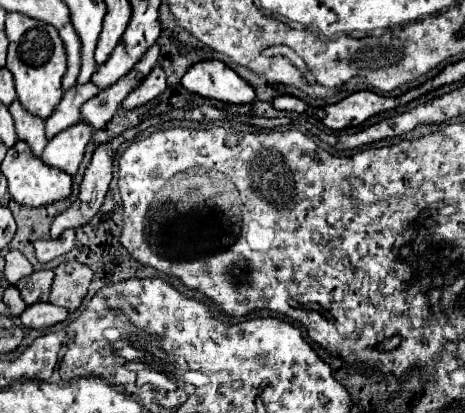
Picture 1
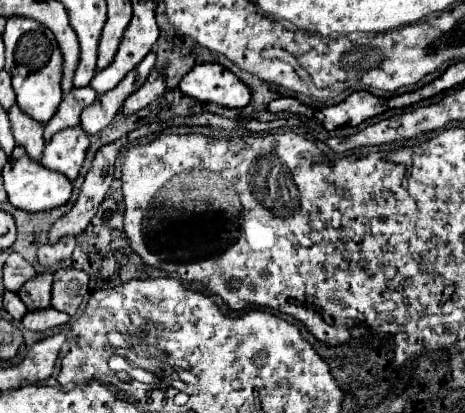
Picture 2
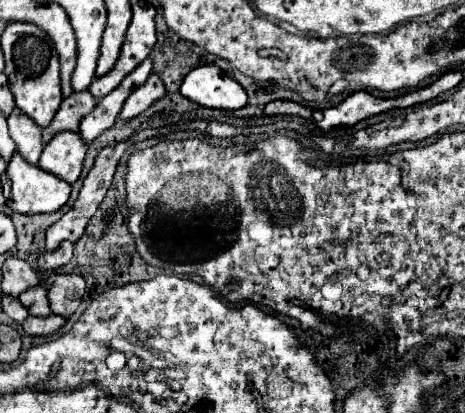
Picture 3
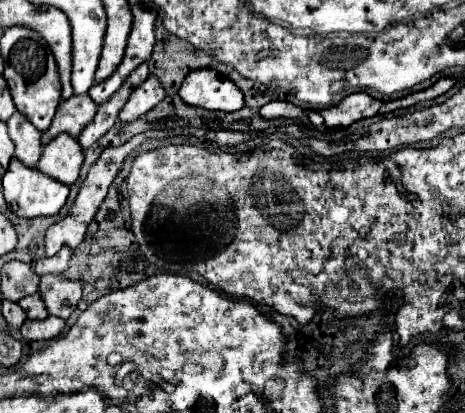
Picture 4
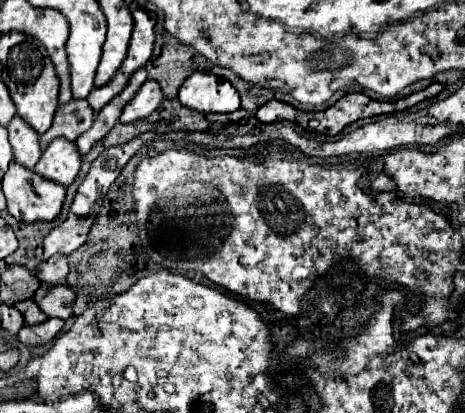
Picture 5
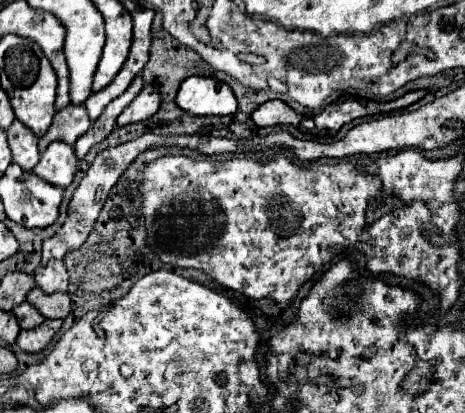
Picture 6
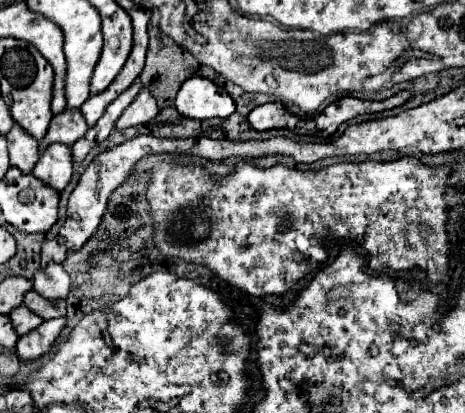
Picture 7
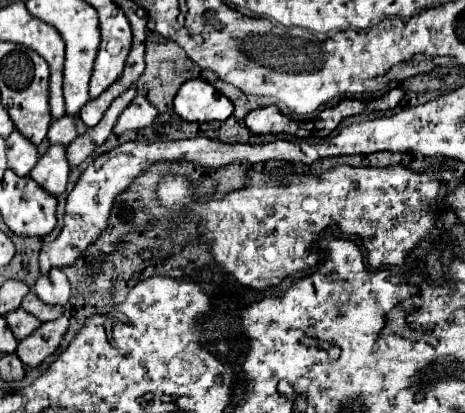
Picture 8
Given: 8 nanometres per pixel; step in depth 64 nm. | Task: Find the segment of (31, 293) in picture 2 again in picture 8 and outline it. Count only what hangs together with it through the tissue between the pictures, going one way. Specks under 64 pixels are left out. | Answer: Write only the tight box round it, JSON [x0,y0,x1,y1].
[6,308,42,340]

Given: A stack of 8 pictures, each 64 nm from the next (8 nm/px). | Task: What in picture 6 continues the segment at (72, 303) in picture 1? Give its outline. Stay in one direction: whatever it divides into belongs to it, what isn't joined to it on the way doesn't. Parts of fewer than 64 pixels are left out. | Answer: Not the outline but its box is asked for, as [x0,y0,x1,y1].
[28,288,70,318]

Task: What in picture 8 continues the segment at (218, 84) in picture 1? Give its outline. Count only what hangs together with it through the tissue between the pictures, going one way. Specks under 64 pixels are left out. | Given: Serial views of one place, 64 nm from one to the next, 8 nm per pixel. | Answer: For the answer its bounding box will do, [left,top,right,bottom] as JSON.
[174,78,234,122]

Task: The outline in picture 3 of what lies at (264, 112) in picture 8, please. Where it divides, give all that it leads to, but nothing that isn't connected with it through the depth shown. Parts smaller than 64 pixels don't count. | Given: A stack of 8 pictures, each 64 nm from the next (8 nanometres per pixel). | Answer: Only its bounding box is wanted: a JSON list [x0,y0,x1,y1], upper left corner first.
[264,100,312,118]

